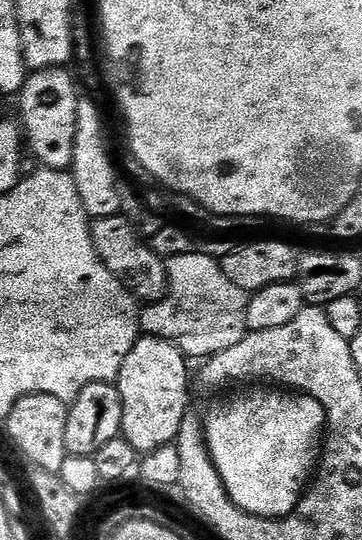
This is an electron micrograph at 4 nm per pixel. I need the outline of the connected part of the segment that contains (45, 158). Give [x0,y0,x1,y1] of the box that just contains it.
[18,67,82,171]

